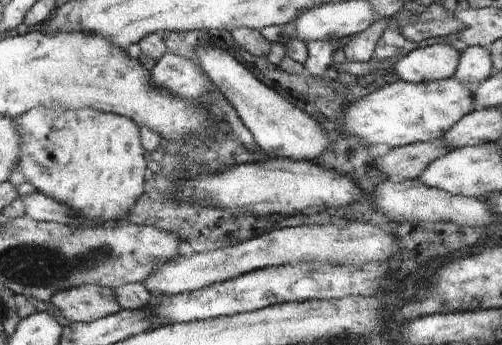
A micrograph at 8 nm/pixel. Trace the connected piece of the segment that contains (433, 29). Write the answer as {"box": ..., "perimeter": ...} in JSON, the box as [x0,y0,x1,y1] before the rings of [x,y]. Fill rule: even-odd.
{"box":[402,16,463,43],"perimeter":[[[428,16],[422,18],[414,18],[411,20],[411,24],[402,28],[402,34],[404,38],[409,41],[419,43],[424,39],[431,39],[436,36],[443,37],[444,35],[450,35],[454,31],[459,31],[463,27],[460,18],[454,20],[448,20],[445,22],[435,21]]]}

